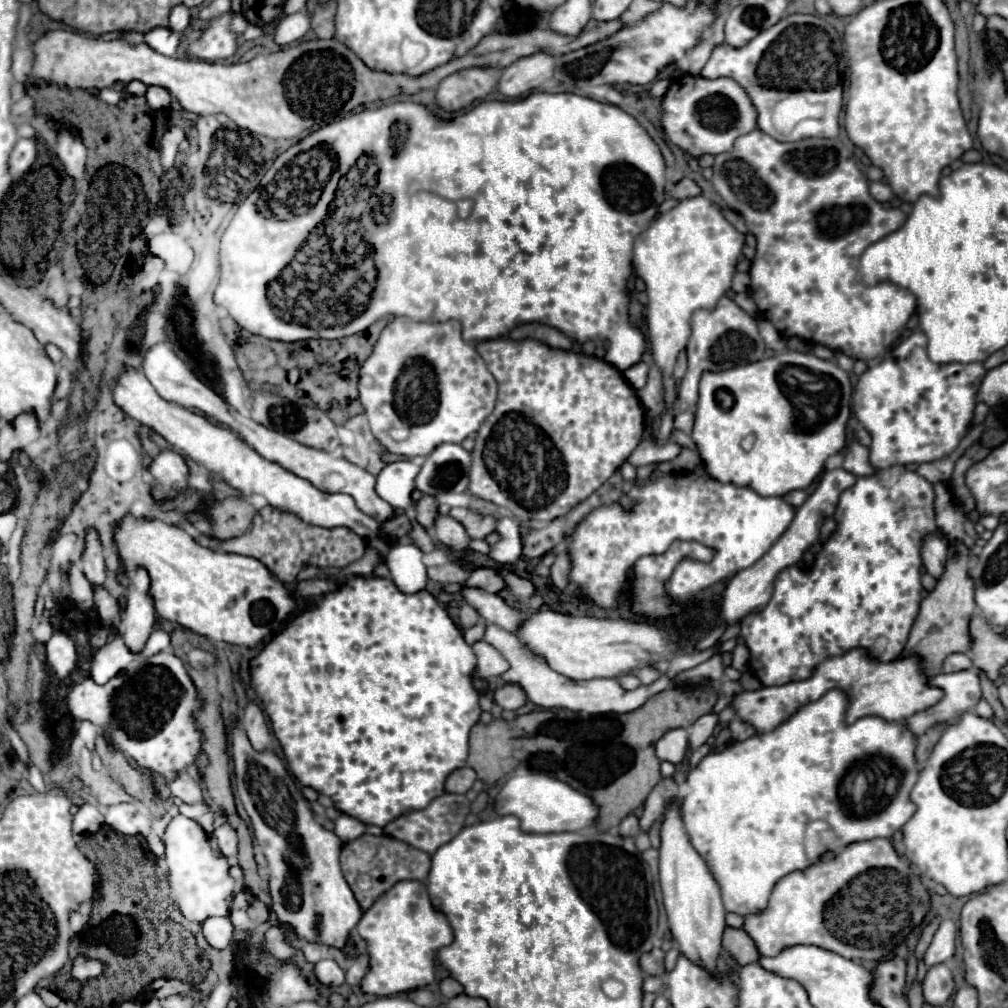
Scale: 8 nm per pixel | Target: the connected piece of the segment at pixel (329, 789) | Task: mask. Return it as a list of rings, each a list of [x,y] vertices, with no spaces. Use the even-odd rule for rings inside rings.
[[[354,578],[336,592],[324,594],[324,598],[314,606],[300,614],[286,630],[274,636],[260,656],[252,662],[252,686],[258,698],[264,704],[264,710],[272,722],[272,730],[282,744],[284,756],[288,760],[288,768],[300,780],[302,786],[310,786],[320,794],[326,794],[334,800],[336,808],[364,824],[374,824],[384,828],[394,822],[398,816],[404,816],[414,810],[426,808],[434,798],[444,794],[446,778],[466,766],[468,758],[468,732],[480,720],[478,692],[472,686],[472,672],[476,668],[476,656],[472,648],[464,642],[462,632],[456,628],[448,612],[436,602],[436,598],[426,592],[404,594],[396,588],[396,584],[388,578]]]

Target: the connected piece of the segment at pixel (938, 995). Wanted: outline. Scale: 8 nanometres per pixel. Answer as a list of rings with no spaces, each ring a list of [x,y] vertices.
[[[946,964],[932,966],[922,982],[922,992],[924,992],[924,1002],[930,1006],[942,1006],[954,992],[954,982],[952,982],[952,972]]]

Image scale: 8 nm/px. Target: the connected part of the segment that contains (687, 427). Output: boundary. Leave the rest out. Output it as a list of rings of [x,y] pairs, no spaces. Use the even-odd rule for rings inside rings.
[[[692,410],[676,414],[676,418],[674,418],[674,428],[676,430],[682,430],[684,434],[690,434],[692,426],[694,426],[694,414],[692,414]]]

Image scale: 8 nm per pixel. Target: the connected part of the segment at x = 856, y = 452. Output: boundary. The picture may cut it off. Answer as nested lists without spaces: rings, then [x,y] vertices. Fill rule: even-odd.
[[[852,438],[852,444],[846,450],[842,468],[854,472],[854,476],[872,476],[876,472],[870,464],[870,450],[864,448],[856,438]]]

